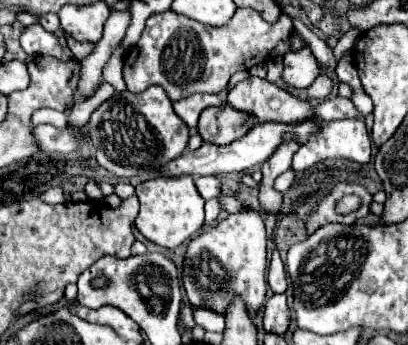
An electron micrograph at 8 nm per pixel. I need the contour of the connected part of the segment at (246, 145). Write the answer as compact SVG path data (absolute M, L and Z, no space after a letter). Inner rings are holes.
M302 120L302 122L292 122L292 124L280 124L280 122L264 122L254 126L246 136L242 136L240 140L236 140L230 146L214 146L214 144L202 144L196 152L184 150L182 156L178 156L176 160L172 160L170 164L166 164L162 168L164 176L182 176L182 174L190 174L190 176L206 176L206 174L228 174L228 172L244 172L250 170L254 166L264 164L266 160L270 160L270 156L280 148L280 144L292 136L300 146L304 146L310 136L318 134L320 126L316 120Z

